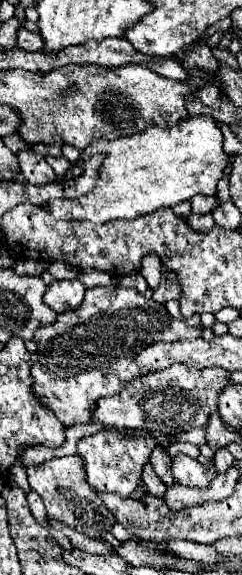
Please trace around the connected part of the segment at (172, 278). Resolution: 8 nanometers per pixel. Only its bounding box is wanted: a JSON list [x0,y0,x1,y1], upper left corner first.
[152,272,180,304]

